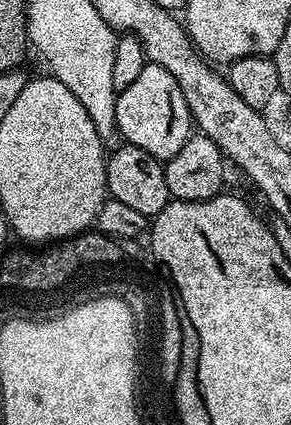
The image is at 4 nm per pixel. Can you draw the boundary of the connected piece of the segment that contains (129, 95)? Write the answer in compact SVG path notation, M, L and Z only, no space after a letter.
M146 62L143 73L127 85L117 96L115 121L120 138L130 147L138 147L151 157L168 161L183 149L191 134L191 120L187 101L179 89L179 81L158 63Z

